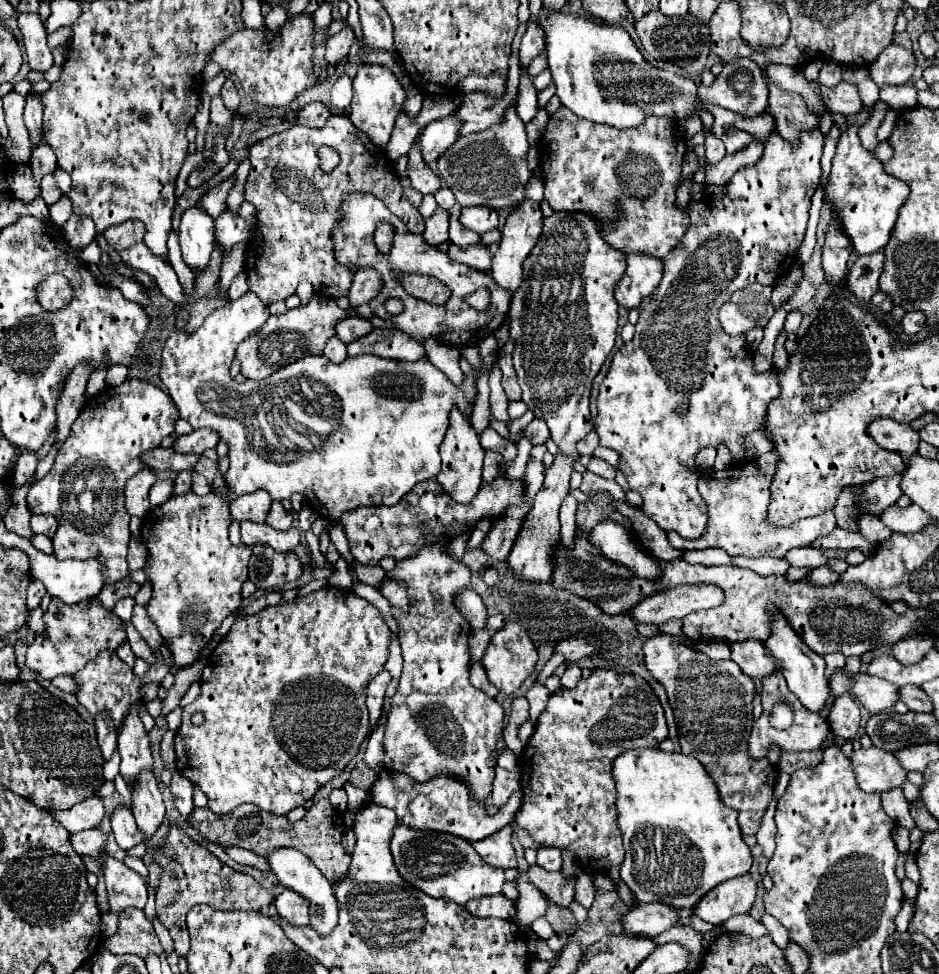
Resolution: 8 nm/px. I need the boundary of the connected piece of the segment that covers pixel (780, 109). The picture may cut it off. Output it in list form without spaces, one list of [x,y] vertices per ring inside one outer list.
[[[768,83],[768,113],[776,119],[776,131],[796,143],[800,131],[808,131],[818,127],[820,117],[810,113],[806,109],[806,103],[800,95],[794,95],[790,91],[782,91],[774,87],[774,83]]]

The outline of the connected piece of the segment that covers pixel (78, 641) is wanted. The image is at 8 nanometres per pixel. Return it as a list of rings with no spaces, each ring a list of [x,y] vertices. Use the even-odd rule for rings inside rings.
[[[52,599],[48,611],[44,613],[46,633],[38,633],[34,643],[28,647],[26,665],[44,679],[54,679],[58,675],[74,675],[84,665],[94,659],[102,649],[116,651],[122,643],[128,641],[124,623],[106,609],[98,599],[86,599],[86,603],[66,605],[60,599]]]

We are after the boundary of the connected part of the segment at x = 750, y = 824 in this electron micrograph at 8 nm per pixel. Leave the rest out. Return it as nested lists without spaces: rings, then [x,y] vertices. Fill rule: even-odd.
[[[656,635],[644,641],[644,663],[648,671],[664,685],[670,705],[676,715],[676,725],[678,725],[678,737],[682,745],[684,755],[696,757],[714,783],[718,785],[720,799],[728,807],[740,809],[738,821],[740,829],[744,835],[756,835],[760,829],[760,819],[772,799],[774,793],[774,783],[778,777],[778,769],[768,761],[768,759],[750,759],[748,755],[748,737],[752,731],[752,699],[754,699],[754,681],[746,677],[734,661],[714,661],[708,659],[702,651],[692,649],[690,645],[684,645],[676,641],[672,635]]]

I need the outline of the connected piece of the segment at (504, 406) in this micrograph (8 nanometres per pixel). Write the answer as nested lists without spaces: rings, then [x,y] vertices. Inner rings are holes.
[[[499,358],[494,362],[492,372],[489,373],[489,386],[490,386],[490,411],[491,414],[499,421],[506,424],[510,422],[508,415],[508,399],[501,385],[502,373],[498,364]]]

